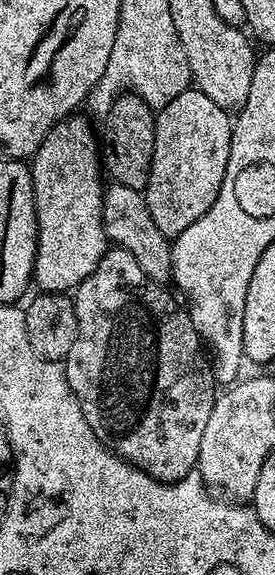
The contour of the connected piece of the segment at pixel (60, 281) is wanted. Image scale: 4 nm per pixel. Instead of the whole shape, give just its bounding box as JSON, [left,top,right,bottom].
[31,118,107,292]

